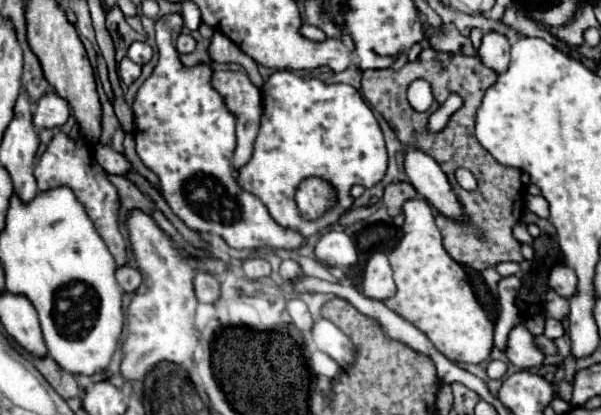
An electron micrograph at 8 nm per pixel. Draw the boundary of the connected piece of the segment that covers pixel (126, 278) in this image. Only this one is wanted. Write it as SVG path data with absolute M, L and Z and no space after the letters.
M130 265L118 267L118 271L116 271L116 279L118 279L120 287L122 287L126 293L136 291L136 289L140 287L140 283L142 283L142 275L140 275L140 271L134 269L134 267L130 267Z

